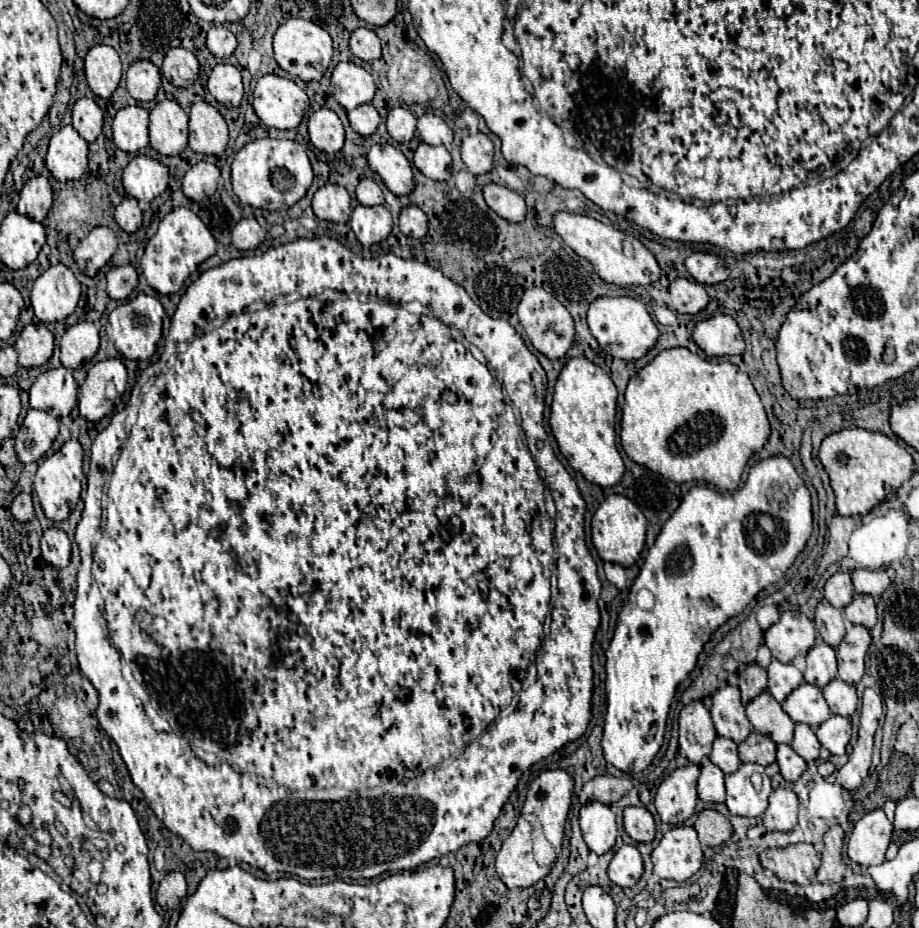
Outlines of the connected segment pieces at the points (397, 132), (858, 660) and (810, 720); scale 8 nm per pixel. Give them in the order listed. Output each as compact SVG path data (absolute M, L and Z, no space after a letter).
M403 106L393 108L387 116L387 132L397 142L413 140L415 132L417 132L417 116L413 116L413 112L409 112Z
M853 626L837 648L839 678L847 684L857 684L865 674L865 656L871 646L871 634L865 626Z
M801 684L793 690L783 702L783 710L797 724L807 724L809 728L817 728L831 716L831 710L819 688L811 684Z

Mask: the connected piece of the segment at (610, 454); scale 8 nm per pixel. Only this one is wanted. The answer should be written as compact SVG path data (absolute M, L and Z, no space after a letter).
M571 358L555 384L549 424L559 450L569 460L571 468L581 472L587 482L601 488L619 484L625 472L623 458L615 446L615 414L617 388L613 380L587 358Z

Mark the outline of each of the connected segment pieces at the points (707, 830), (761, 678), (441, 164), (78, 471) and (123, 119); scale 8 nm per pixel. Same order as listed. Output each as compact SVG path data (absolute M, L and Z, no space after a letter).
M703 810L695 820L695 830L699 834L699 842L709 848L721 846L733 834L731 822L717 810Z
M749 664L739 672L739 690L743 704L759 696L767 688L767 670L759 664Z
M425 142L419 144L413 156L415 166L431 180L447 180L451 176L451 154L445 146L429 146Z
M67 440L59 452L55 452L53 456L45 458L39 464L39 470L33 478L33 488L35 488L35 494L37 494L39 504L43 508L43 514L49 520L65 522L69 518L71 510L79 502L83 478L85 478L85 474L83 474L83 450L81 450L81 444L77 440Z
M125 106L113 118L113 144L127 152L137 154L149 146L149 112L141 106Z

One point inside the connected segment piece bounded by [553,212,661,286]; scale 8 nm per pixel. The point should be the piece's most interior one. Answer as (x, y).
(620, 259)

